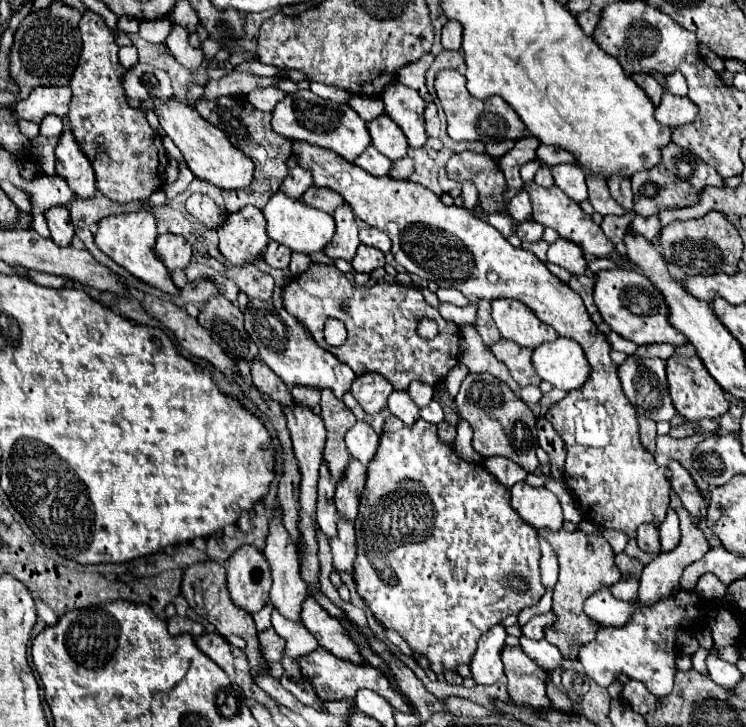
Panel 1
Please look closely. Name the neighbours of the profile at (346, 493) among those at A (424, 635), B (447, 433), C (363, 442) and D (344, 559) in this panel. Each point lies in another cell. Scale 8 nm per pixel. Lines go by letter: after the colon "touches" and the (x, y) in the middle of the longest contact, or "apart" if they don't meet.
A: touches (360, 495)
B: apart
C: touches (359, 462)
D: touches (347, 521)

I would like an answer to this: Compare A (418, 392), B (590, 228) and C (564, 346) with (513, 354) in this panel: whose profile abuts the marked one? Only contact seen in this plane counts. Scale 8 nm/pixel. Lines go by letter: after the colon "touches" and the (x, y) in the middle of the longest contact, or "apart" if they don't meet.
A: apart
B: apart
C: touches (532, 366)

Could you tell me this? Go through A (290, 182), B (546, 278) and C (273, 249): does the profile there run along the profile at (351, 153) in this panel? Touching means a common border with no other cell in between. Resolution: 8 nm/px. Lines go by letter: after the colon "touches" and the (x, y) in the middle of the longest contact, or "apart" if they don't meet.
A: apart
B: touches (327, 149)
C: apart

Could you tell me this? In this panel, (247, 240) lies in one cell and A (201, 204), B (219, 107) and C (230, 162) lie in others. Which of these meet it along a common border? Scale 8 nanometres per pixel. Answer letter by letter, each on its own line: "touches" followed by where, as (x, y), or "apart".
A: touches (220, 225)
B: touches (245, 205)
C: apart

